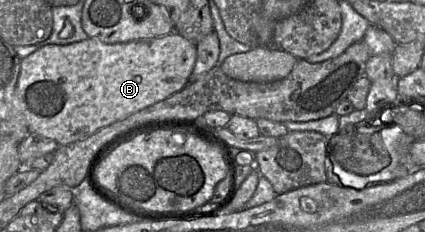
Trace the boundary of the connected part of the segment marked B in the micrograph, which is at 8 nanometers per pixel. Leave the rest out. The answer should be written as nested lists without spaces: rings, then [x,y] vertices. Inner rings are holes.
[[[174,31],[157,38],[140,39],[125,43],[111,44],[104,43],[99,39],[88,38],[68,45],[45,45],[22,59],[21,71],[17,84],[17,106],[23,114],[31,132],[53,139],[59,144],[59,146],[69,145],[76,141],[86,139],[99,129],[116,121],[125,119],[128,116],[181,91],[192,80],[192,71],[197,58],[196,44],[197,43],[189,41],[187,38]]]

